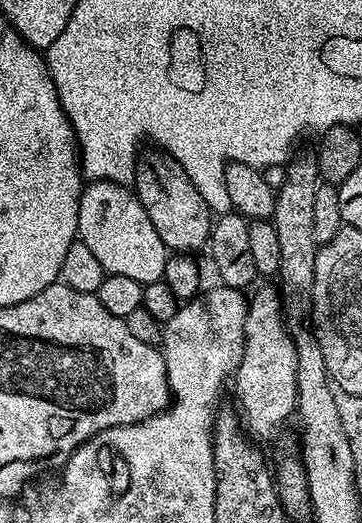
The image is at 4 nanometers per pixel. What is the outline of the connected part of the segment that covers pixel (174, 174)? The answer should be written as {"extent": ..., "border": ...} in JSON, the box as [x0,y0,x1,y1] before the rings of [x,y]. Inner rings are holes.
{"extent":[134,148,214,252],"border":[[[159,148],[149,149],[149,154],[141,153],[136,160],[136,180],[134,193],[136,199],[146,208],[150,224],[158,228],[158,236],[172,252],[196,252],[209,245],[214,215],[198,188],[186,176],[182,164]]]}

